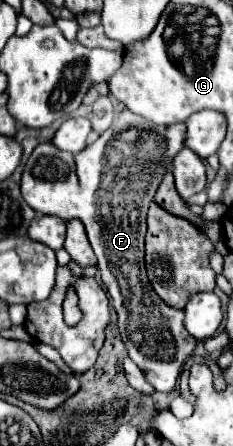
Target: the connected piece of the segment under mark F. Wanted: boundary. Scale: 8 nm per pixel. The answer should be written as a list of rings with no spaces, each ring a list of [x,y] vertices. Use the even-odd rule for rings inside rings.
[[[124,109],[118,115],[118,123],[114,127],[106,129],[98,139],[96,139],[96,159],[100,157],[100,171],[98,175],[92,175],[92,179],[82,187],[78,173],[76,173],[76,161],[70,153],[56,149],[54,143],[40,143],[32,155],[26,161],[24,173],[22,173],[22,197],[36,209],[38,213],[44,215],[56,215],[64,221],[70,219],[80,219],[86,227],[90,245],[98,257],[98,271],[100,277],[112,297],[112,305],[118,313],[118,329],[122,333],[122,341],[126,345],[128,357],[140,367],[144,373],[146,381],[162,393],[170,393],[176,387],[176,379],[180,375],[180,369],[184,361],[194,353],[196,345],[200,343],[196,337],[192,337],[184,329],[184,313],[178,309],[168,307],[152,289],[148,277],[146,277],[146,267],[144,267],[144,235],[146,235],[146,213],[150,207],[150,201],[154,199],[154,193],[158,185],[162,183],[162,177],[168,169],[168,163],[172,163],[172,157],[184,147],[186,139],[186,125],[156,125],[148,123],[144,117],[134,115],[132,111]],[[110,141],[116,141],[116,147],[108,147]]]

